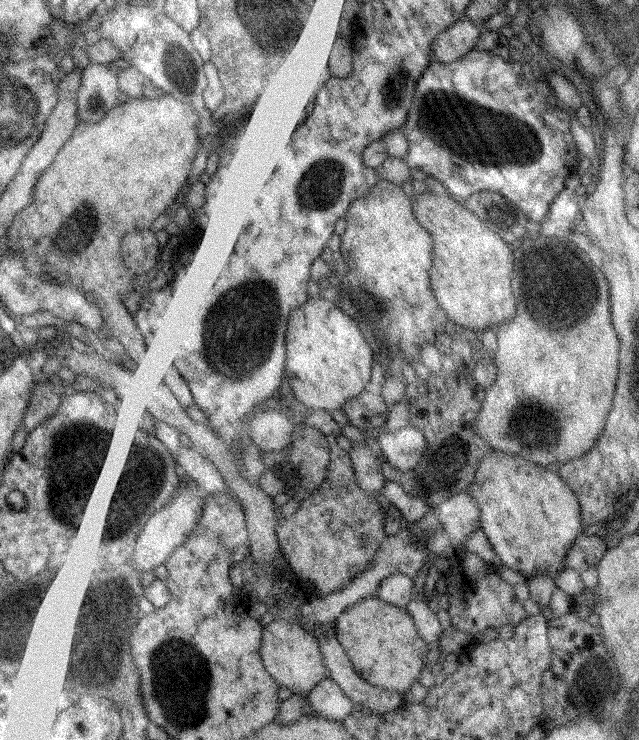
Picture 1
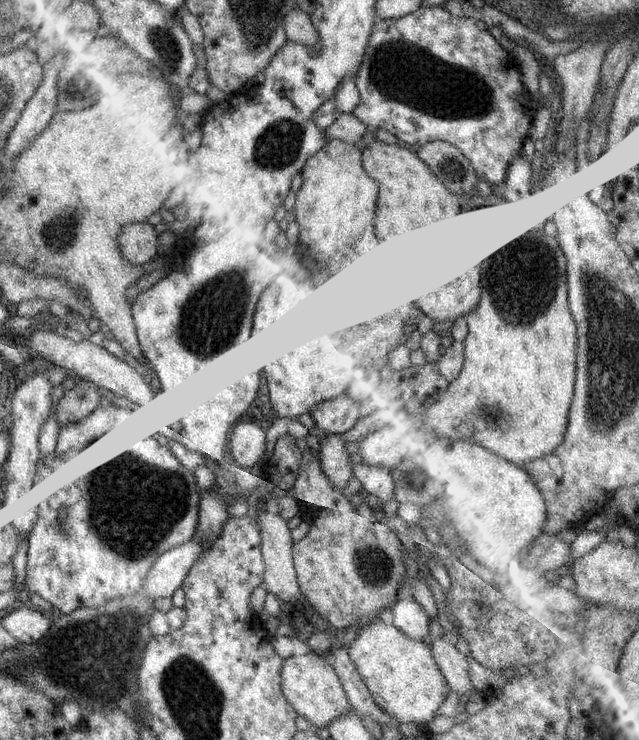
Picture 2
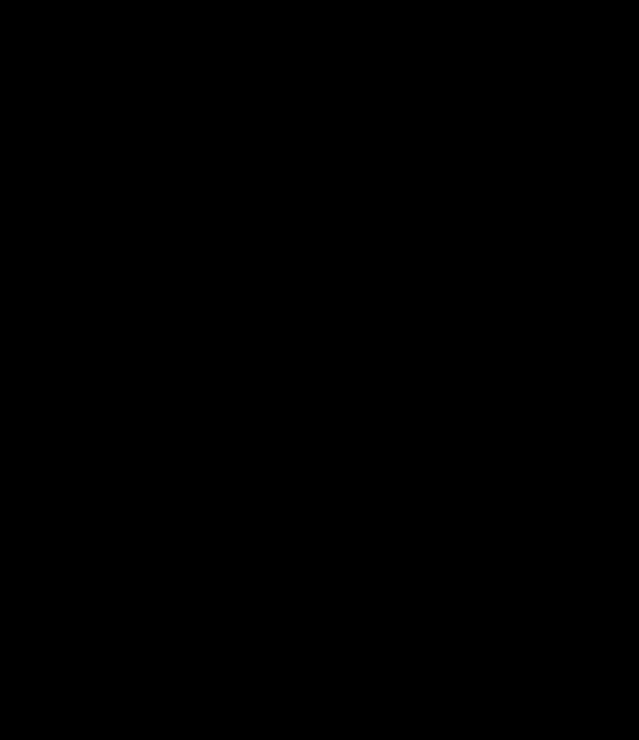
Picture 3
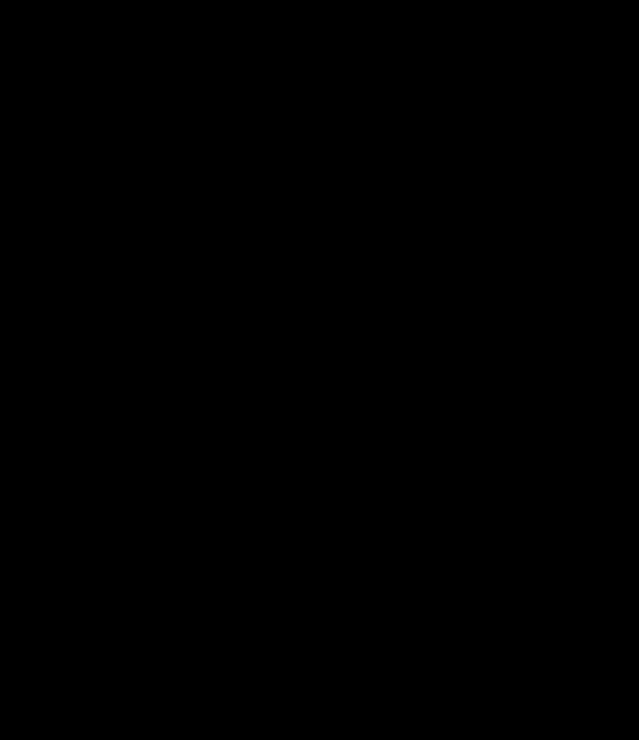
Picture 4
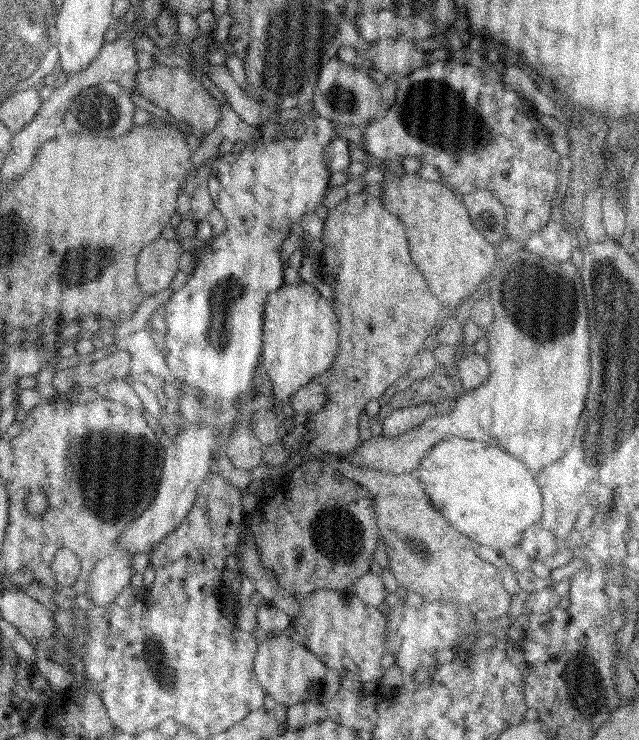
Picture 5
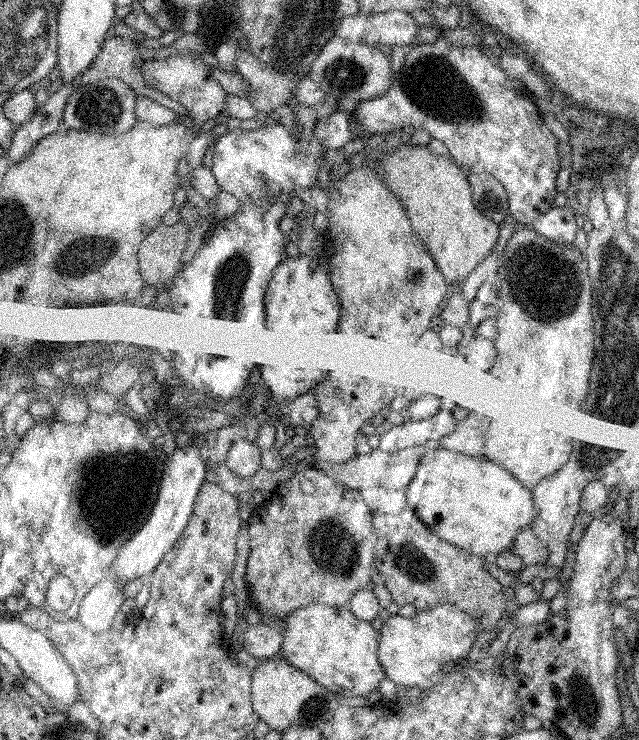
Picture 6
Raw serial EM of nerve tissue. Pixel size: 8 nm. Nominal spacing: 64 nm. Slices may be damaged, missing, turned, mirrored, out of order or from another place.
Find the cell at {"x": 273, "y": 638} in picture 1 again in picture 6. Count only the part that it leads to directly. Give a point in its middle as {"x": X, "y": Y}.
{"x": 286, "y": 698}

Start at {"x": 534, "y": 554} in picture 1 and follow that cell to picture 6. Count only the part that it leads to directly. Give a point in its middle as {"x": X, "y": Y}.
{"x": 471, "y": 502}

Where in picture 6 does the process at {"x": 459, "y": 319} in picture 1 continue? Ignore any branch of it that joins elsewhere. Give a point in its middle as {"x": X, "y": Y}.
{"x": 437, "y": 195}

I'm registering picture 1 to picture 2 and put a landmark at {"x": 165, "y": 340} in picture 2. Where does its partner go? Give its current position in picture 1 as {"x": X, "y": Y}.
{"x": 194, "y": 355}

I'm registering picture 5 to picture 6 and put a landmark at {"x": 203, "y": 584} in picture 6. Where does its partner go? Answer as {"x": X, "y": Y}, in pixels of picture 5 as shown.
{"x": 207, "y": 566}

